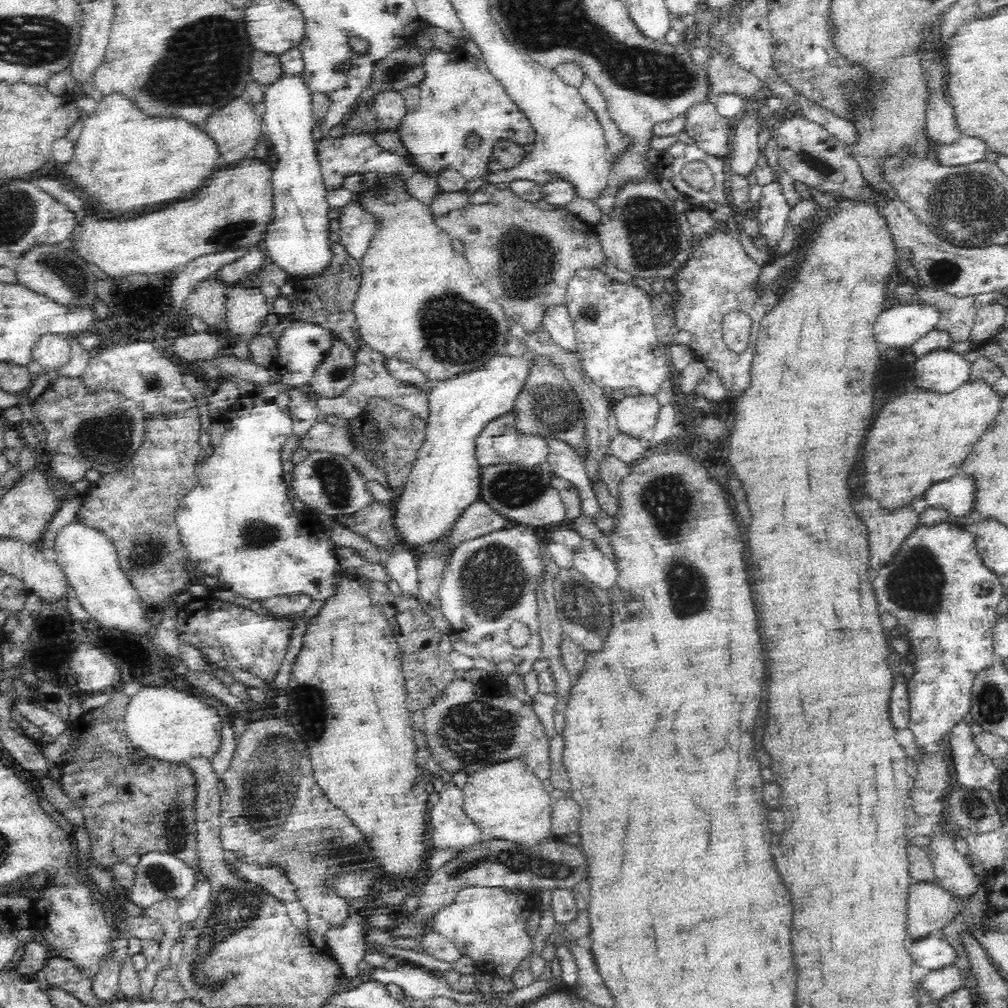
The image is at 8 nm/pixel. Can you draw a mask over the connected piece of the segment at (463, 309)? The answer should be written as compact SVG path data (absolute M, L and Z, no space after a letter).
M399 172L395 173L362 173L362 190L356 193L357 203L375 219L375 231L370 239L368 248L361 258L361 284L359 286L358 294L356 294L353 312L357 320L360 334L366 345L372 348L373 351L379 352L386 358L402 360L410 363L413 367L420 369L426 378L430 380L445 381L450 380L452 377L463 375L468 372L476 372L488 364L492 358L504 354L504 347L508 342L510 335L510 325L512 320L505 315L505 311L496 302L492 293L485 288L482 281L476 277L468 263L466 255L462 255L457 250L456 242L448 235L448 232L440 228L436 224L434 213L430 205L420 202L416 198L412 198L408 194L406 188L406 178L400 176Z

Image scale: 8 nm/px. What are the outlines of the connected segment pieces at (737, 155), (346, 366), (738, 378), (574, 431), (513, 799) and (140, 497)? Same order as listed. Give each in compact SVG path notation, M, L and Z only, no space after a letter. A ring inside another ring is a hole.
M750 110L746 112L741 120L738 121L738 125L734 128L734 134L732 139L732 148L734 151L728 154L728 161L730 162L730 172L732 175L738 175L742 178L748 178L752 174L752 170L756 169L759 158L759 130L760 120L758 119L758 113L756 110Z
M339 337L318 365L310 386L318 396L336 399L351 384L355 373L355 353Z
M716 230L706 236L704 240L696 241L690 258L672 276L677 288L676 302L672 303L675 312L674 329L675 331L684 330L684 332L690 334L691 342L688 346L696 359L702 361L708 370L715 372L731 394L741 394L750 388L752 360L756 354L761 320L765 314L780 305L784 288L790 284L792 276L795 276L795 268L785 265L775 277L770 279L763 287L760 287L759 280L760 276L763 275L764 267L744 252L744 246L738 239L736 240L736 238ZM734 311L745 312L752 319L748 348L740 354L728 350L726 343L723 341L723 318Z
M549 365L538 370L538 376L527 378L516 397L512 413L516 415L516 428L526 435L540 435L545 439L560 439L569 444L584 461L588 455L586 423L581 400L560 367ZM542 379L548 379L544 384Z
M514 759L504 762L487 764L476 772L471 772L463 787L463 811L476 824L481 832L492 839L509 840L526 846L540 844L550 838L551 832L551 804L548 784L540 781L535 772L522 760Z
M194 399L192 403L190 408L181 413L156 413L149 416L145 420L142 444L132 458L120 470L101 474L98 481L91 482L88 490L80 494L82 506L78 510L77 518L104 532L112 540L118 550L121 568L146 606L164 602L172 594L179 595L187 591L186 584L190 584L185 551L182 544L178 544L178 532L172 520L174 510L177 510L178 498L194 486L195 466L204 457L204 451L198 444L202 432L200 400Z

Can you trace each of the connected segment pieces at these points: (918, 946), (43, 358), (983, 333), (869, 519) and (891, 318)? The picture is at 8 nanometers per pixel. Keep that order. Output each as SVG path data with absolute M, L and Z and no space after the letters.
M930 935L922 940L908 943L908 952L914 964L928 970L938 970L957 962L956 952L944 936L936 938Z
M42 335L31 350L32 361L38 362L44 369L58 369L71 357L71 342L67 335Z
M991 302L988 306L982 306L977 310L974 324L972 325L969 339L970 350L979 348L992 338L994 330L1005 324L1006 307L997 302Z
M860 500L854 506L858 518L868 526L870 578L876 576L890 562L900 546L921 527L920 516L914 510L900 510L896 514L884 512L876 500Z
M888 305L874 321L874 336L888 348L906 348L933 330L939 314L932 306Z

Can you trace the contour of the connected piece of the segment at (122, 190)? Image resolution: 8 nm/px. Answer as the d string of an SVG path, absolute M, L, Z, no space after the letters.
M119 93L104 97L89 115L82 115L81 118L82 130L73 146L72 160L63 164L62 174L68 182L78 186L94 210L108 214L108 218L122 214L146 214L152 212L150 206L186 200L194 194L194 190L204 186L210 174L224 167L215 142L211 138L208 140L203 130L196 130L184 120L148 118Z

